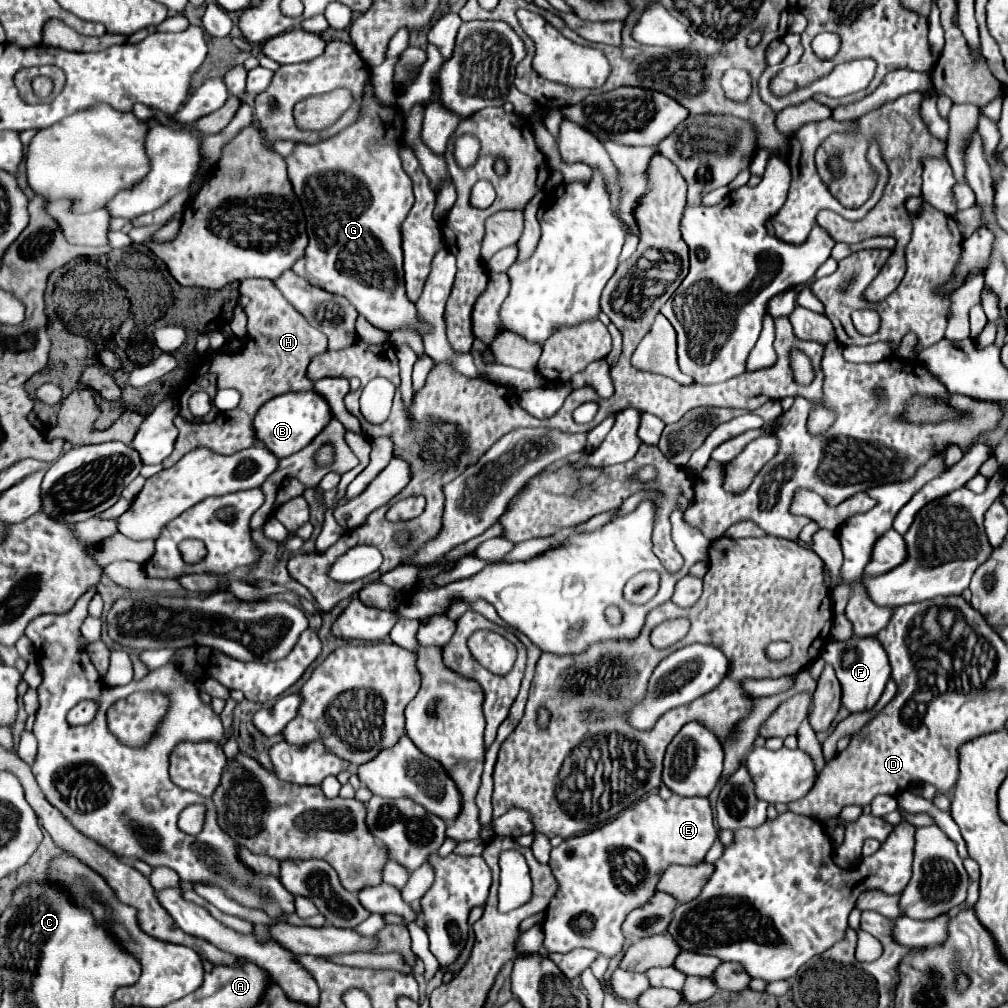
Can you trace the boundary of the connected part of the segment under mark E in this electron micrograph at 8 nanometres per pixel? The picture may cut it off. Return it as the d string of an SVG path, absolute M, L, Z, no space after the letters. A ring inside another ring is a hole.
M657 791L644 794L602 828L566 838L550 852L548 866L552 868L560 888L544 912L544 948L548 952L592 948L608 958L616 956L624 944L624 936L620 932L624 914L652 898L656 892L656 880L660 880L660 872L664 872L664 868L672 864L700 864L706 852L712 848L714 840L716 828L708 798L682 798L672 794L670 800L662 800ZM626 848L642 856L644 878L636 888L622 892L612 878L610 852ZM580 914L592 920L592 930L574 930L574 920L580 918Z

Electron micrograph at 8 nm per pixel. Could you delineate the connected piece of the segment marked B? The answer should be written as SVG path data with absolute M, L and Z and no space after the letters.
M314 390L310 392L290 392L290 394L280 394L274 400L268 400L254 416L252 428L254 436L258 442L262 442L274 456L286 458L298 450L302 450L306 444L314 440L316 434L322 432L322 428L332 420L330 410L326 400L316 394Z

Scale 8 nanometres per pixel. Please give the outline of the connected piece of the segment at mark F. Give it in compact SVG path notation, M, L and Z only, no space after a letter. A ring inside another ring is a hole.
M852 636L850 640L844 642L828 642L822 648L820 656L836 670L836 676L842 686L842 704L850 712L870 710L878 702L878 698L886 688L886 682L890 680L890 662L882 642L876 636L866 636L866 638Z

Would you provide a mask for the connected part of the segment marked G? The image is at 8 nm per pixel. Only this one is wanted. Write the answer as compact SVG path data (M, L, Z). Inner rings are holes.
M372 82L364 88L364 108L360 120L340 134L316 142L316 144L298 144L296 150L286 158L288 176L294 186L296 196L304 208L306 230L310 244L306 254L292 266L292 270L306 278L310 284L318 288L344 296L348 302L360 302L360 316L364 316L370 324L380 330L394 332L402 326L412 326L414 330L424 330L426 324L418 320L414 304L406 298L404 290L404 270L402 270L402 252L400 252L400 224L404 216L410 212L412 198L412 182L408 174L402 170L402 162L398 158L400 136L394 130L400 128L402 136L402 114L398 108L384 108L376 96Z

